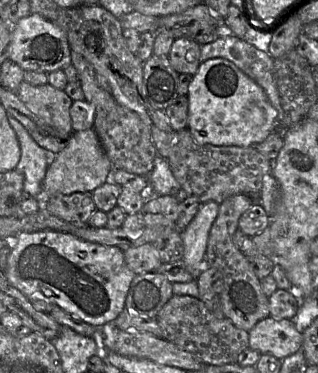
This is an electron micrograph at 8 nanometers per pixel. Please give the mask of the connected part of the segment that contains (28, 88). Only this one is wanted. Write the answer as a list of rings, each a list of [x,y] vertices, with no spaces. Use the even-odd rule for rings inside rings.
[[[23,81],[16,94],[33,114],[56,129],[60,135],[69,138],[74,133],[70,116],[73,100],[63,90],[49,83],[34,86]]]

